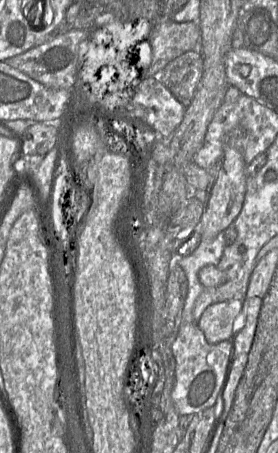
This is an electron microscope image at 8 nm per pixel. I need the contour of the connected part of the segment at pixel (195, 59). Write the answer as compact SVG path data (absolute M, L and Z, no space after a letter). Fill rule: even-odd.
M199 50L183 53L168 63L159 74L161 82L187 108L203 73L203 57Z

